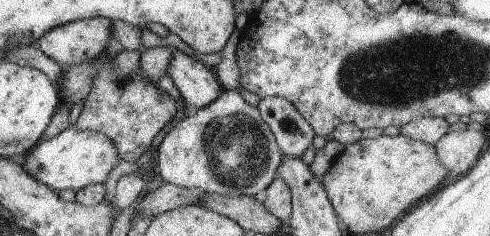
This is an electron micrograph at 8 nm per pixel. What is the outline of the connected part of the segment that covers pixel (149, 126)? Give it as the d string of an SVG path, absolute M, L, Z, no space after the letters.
M124 49L111 61L107 61L107 56L105 53L93 61L97 68L93 89L84 99L83 109L74 125L79 131L93 130L110 137L118 149L120 159L143 163L139 157L153 145L155 135L174 119L179 107L158 84L141 77L140 52Z

